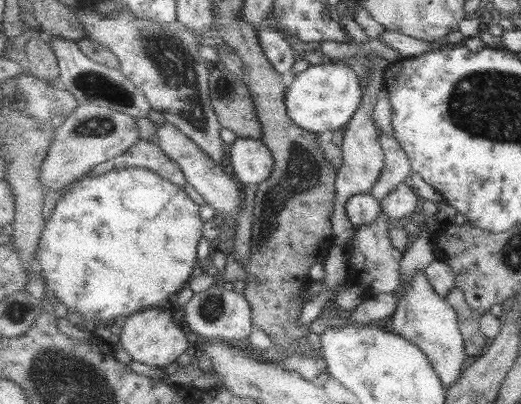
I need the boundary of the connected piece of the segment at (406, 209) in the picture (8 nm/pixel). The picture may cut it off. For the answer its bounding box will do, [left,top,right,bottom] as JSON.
[380,181,421,223]

